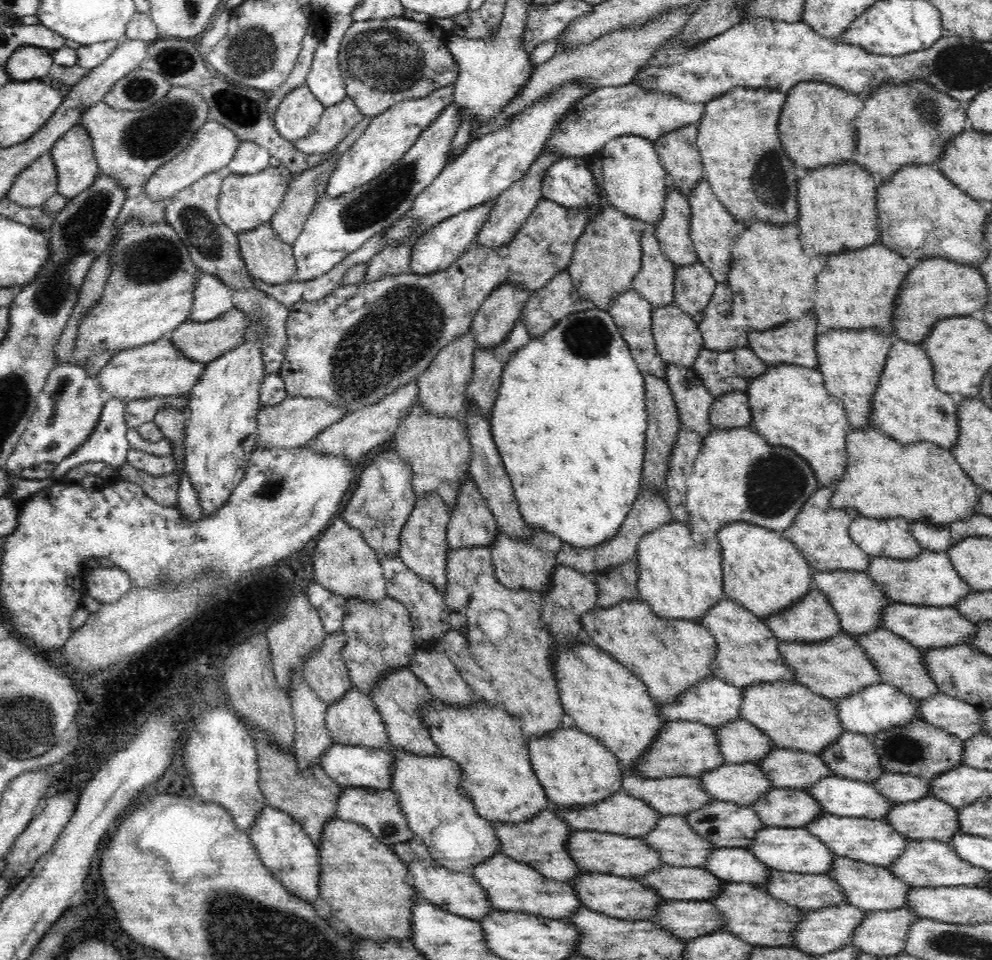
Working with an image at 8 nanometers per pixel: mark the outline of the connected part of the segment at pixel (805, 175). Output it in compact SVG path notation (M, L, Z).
M856 161L829 164L815 169L795 165L798 177L798 226L800 242L808 254L819 257L838 254L878 242L879 220L876 209L876 184L870 173Z

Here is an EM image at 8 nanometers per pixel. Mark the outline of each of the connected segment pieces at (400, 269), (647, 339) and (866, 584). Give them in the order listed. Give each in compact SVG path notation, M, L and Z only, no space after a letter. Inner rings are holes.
M400 242L396 246L384 248L382 252L375 254L367 264L363 282L374 282L384 276L396 276L410 273L412 243Z
M628 288L621 295L618 293L608 307L624 341L628 342L632 356L642 373L648 372L666 380L667 362L658 354L656 341L651 327L651 314L653 306L648 300L642 298L633 288Z
M814 569L812 574L813 588L820 589L828 597L834 613L840 619L842 631L852 634L866 634L876 628L882 628L882 616L886 606L892 602L888 596L880 591L880 587L868 577L866 572L849 572L848 570L834 570L834 572L821 572Z

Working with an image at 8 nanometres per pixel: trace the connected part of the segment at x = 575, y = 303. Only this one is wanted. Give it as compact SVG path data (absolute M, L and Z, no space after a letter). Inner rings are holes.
M568 269L561 270L537 291L532 291L530 298L524 303L523 312L521 314L522 321L530 333L530 340L544 336L547 330L550 330L557 322L568 314L580 312L581 310L593 309L594 303L588 299L584 299L576 290L572 282Z

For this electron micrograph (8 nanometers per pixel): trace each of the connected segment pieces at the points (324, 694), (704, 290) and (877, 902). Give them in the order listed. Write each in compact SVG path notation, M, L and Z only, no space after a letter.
M343 629L325 632L323 643L313 655L305 658L301 666L301 676L326 704L342 698L353 688L348 667L341 655L344 643Z
M700 261L675 267L673 304L678 305L699 324L716 285L716 279L708 267Z
M841 856L833 858L827 875L840 885L845 894L845 902L866 911L894 910L905 907L907 892L912 888L894 876L887 868Z

